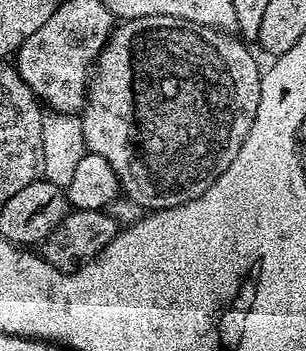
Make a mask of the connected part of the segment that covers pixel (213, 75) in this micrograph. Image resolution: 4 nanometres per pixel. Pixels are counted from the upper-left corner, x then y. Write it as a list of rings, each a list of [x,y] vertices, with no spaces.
[[[148,16],[118,23],[106,42],[105,49],[98,54],[95,71],[92,73],[87,89],[85,106],[79,116],[85,147],[90,153],[107,160],[107,164],[117,175],[120,191],[146,210],[179,206],[183,202],[191,202],[199,198],[199,194],[203,194],[203,190],[207,190],[207,186],[211,186],[215,178],[219,178],[219,174],[223,174],[223,170],[227,170],[227,166],[235,162],[245,141],[245,135],[251,130],[255,122],[255,114],[259,110],[263,72],[260,67],[257,69],[257,60],[244,48],[246,45],[240,39],[237,41],[232,40],[233,38],[232,35],[219,32],[215,28],[204,28],[198,24],[183,22],[179,18]]]

